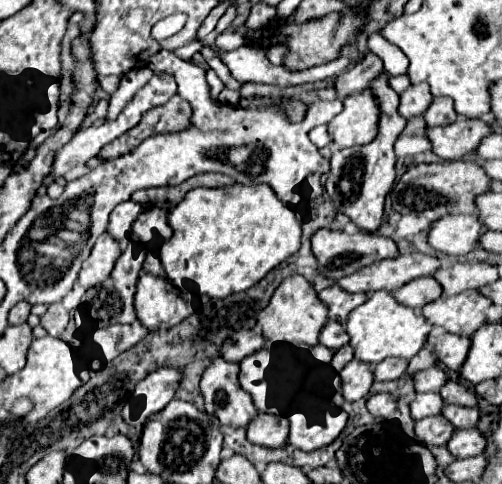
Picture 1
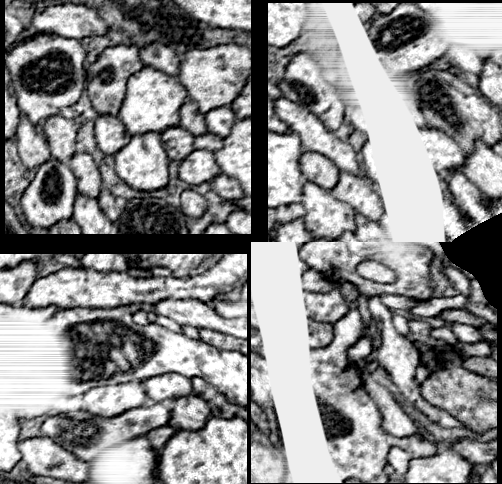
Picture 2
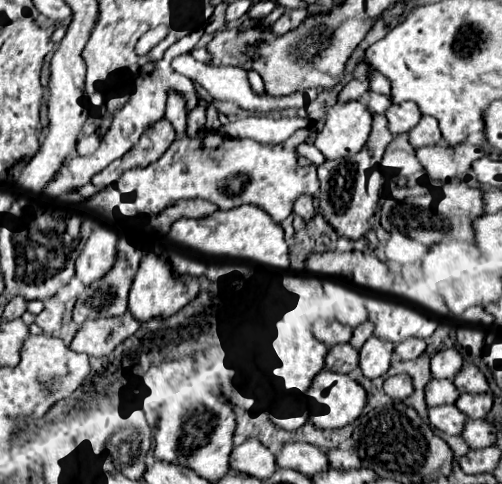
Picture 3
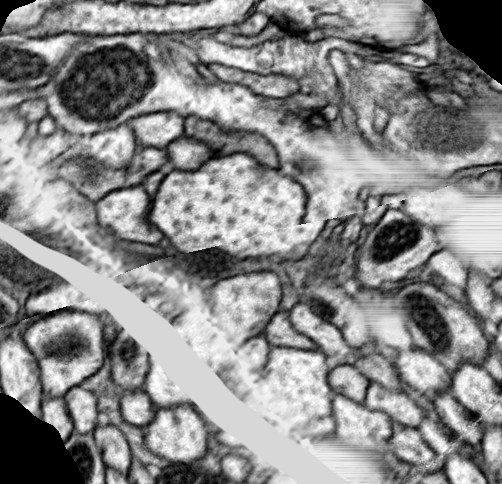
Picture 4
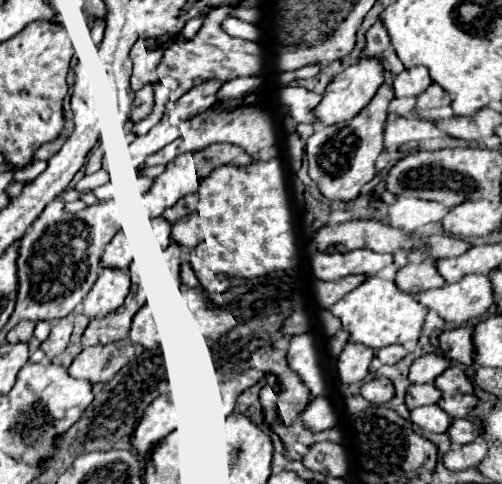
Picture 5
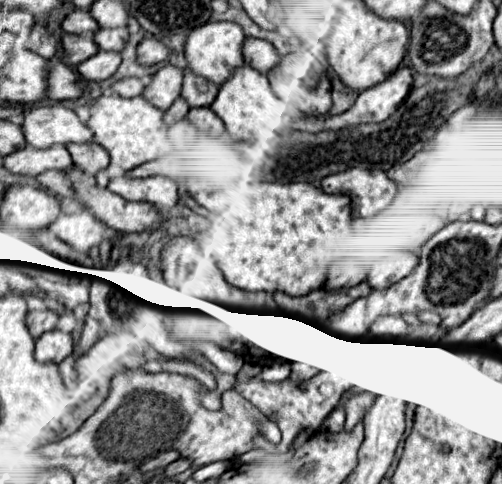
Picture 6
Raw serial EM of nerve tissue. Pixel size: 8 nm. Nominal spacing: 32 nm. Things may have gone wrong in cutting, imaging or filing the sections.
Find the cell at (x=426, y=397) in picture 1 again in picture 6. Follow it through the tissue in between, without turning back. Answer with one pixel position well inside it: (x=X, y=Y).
(x=109, y=38)

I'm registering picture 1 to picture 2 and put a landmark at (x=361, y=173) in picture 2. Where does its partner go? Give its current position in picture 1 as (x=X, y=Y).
(x=452, y=260)

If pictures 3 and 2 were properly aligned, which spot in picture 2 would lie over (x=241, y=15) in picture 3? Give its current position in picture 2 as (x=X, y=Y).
(x=450, y=323)

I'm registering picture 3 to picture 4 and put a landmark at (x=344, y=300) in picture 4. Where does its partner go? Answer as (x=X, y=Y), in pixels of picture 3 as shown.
(x=350, y=260)

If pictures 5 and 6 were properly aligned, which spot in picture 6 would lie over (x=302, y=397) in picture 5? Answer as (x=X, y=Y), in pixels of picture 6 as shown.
(x=279, y=81)

